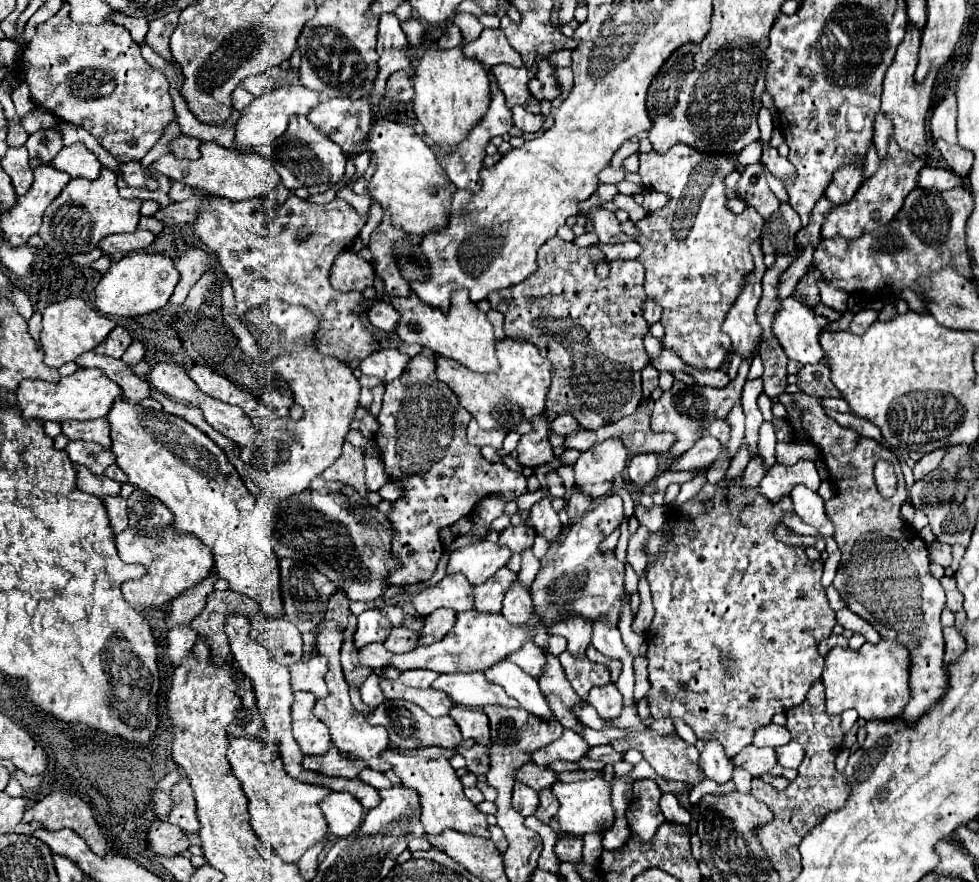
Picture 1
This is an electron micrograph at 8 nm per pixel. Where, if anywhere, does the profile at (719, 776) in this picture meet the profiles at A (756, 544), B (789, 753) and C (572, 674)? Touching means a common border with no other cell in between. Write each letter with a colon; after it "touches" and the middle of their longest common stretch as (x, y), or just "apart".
A: touches (720, 745)
B: apart
C: apart

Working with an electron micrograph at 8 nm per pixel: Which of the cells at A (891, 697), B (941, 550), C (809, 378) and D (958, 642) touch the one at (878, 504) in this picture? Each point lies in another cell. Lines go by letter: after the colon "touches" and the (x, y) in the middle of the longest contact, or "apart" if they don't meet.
A: touches (908, 670)
B: touches (928, 554)
C: touches (810, 395)
D: touches (944, 647)

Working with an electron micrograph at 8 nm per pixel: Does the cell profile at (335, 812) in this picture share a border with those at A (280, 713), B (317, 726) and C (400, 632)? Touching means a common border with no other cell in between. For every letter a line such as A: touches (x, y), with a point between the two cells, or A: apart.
A: touches (353, 796)
B: apart
C: apart

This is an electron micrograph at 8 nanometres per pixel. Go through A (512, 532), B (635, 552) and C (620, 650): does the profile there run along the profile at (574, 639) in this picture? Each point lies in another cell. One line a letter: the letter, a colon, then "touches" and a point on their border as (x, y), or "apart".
A: apart
B: apart
C: touches (592, 633)

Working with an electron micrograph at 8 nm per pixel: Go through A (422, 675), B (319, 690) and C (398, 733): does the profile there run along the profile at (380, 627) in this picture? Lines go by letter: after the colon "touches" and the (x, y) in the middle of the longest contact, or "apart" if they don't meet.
A: apart
B: apart
C: apart

